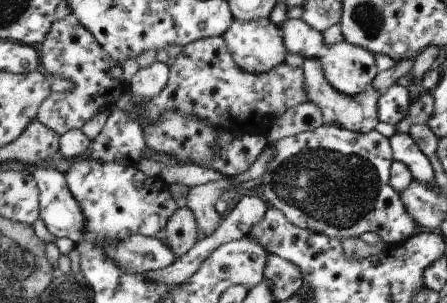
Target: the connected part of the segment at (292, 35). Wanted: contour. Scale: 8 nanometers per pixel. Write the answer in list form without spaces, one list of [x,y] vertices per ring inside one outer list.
[[[302,18],[290,19],[279,24],[288,54],[298,54],[304,59],[316,59],[322,65],[322,71],[328,81],[346,95],[358,95],[369,89],[379,74],[379,64],[375,53],[370,50],[355,46],[346,40],[340,43],[325,43],[323,34],[309,26]]]

